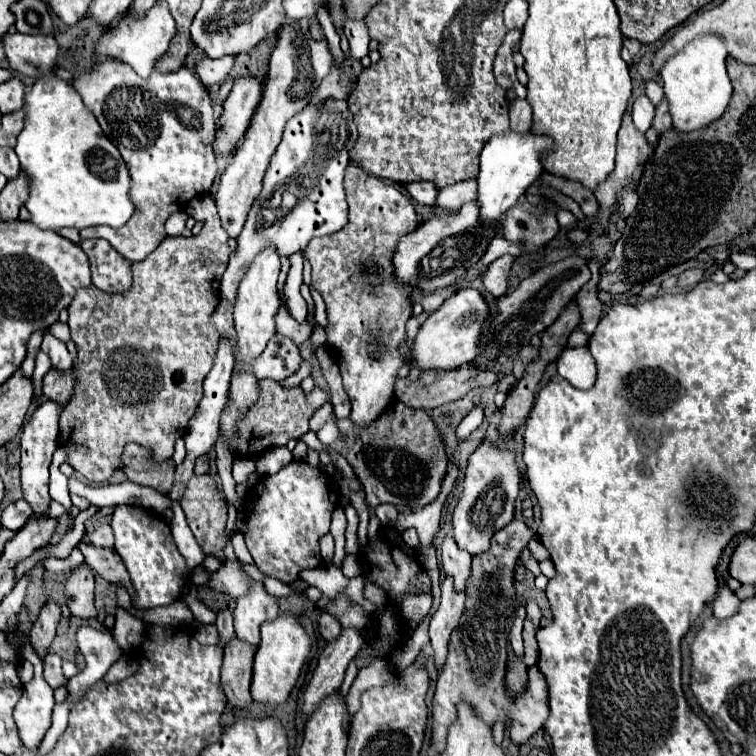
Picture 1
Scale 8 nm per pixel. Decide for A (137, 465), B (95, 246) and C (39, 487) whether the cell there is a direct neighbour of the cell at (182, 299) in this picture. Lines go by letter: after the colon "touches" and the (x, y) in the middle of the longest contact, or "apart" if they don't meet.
A: touches (142, 446)
B: touches (118, 291)
C: touches (59, 427)

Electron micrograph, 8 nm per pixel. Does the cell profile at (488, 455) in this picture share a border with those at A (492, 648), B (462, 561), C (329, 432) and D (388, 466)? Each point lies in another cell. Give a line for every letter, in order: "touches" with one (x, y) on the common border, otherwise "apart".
A: touches (491, 539)
B: touches (459, 546)
C: apart
D: apart

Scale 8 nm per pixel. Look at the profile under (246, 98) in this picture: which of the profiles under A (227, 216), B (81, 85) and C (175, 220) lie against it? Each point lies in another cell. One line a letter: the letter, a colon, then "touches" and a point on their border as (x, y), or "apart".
A: touches (247, 128)
B: touches (212, 141)
C: apart

